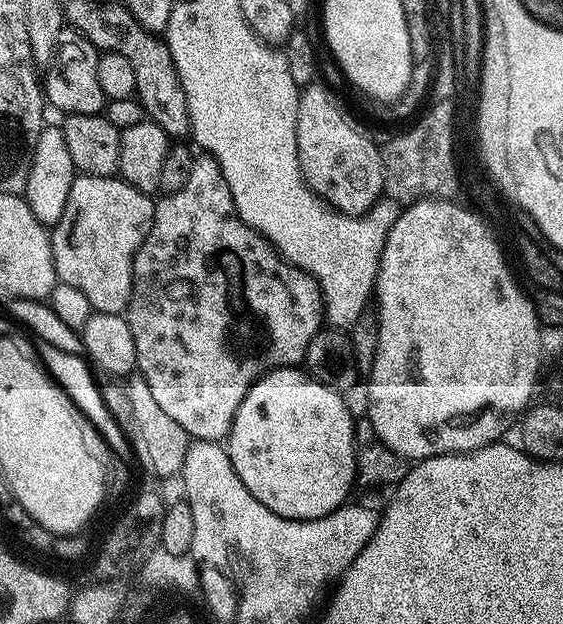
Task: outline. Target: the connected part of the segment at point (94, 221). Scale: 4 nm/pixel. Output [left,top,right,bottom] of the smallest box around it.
[51,176,154,314]

